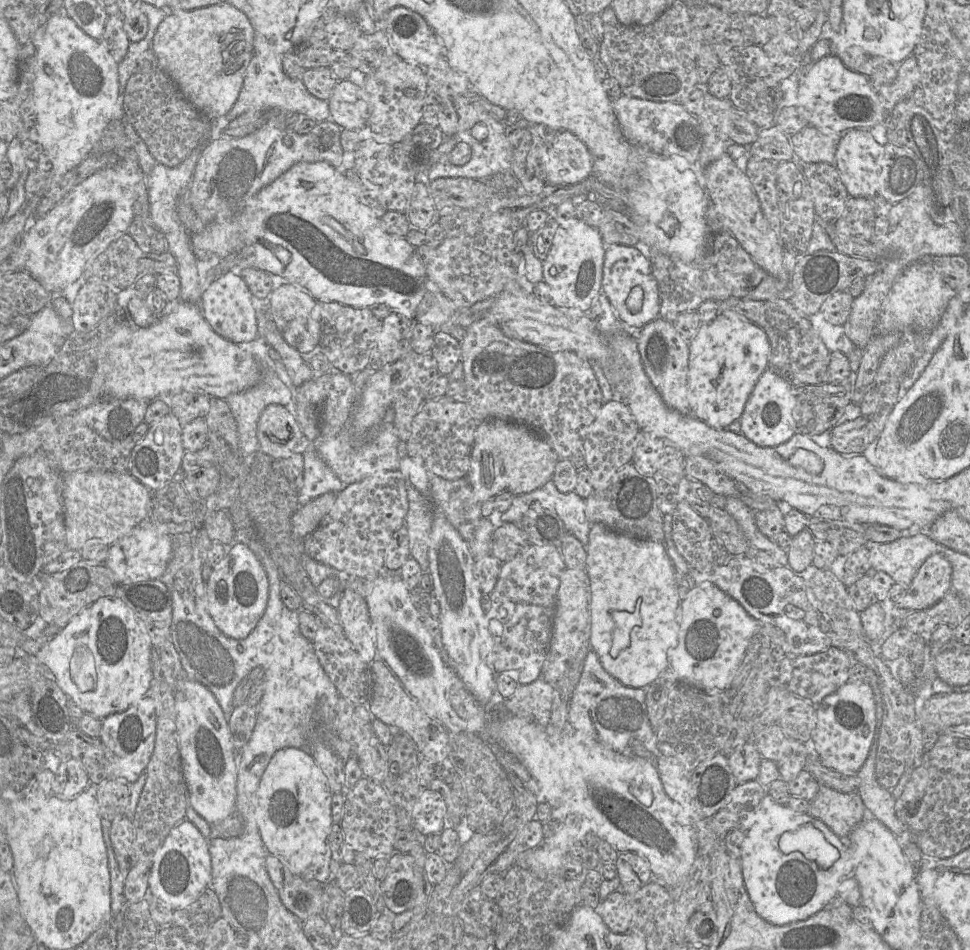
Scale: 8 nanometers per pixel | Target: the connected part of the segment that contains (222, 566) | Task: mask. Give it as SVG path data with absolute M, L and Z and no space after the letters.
M235 542L230 552L214 567L206 586L208 610L218 629L236 640L249 636L263 616L269 597L268 575L256 554L244 543Z

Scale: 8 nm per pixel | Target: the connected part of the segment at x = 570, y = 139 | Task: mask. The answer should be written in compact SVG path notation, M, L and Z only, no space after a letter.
M559 131L548 146L546 178L553 185L574 185L592 174L593 157L587 146L573 133Z

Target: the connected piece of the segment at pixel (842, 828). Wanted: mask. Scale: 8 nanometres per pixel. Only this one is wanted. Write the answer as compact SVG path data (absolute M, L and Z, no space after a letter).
M822 784L814 799L810 801L809 814L823 821L841 839L846 839L866 818L874 818L868 813L858 792L842 793Z

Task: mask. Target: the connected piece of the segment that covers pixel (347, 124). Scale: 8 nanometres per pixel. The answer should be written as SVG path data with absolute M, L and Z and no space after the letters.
M339 80L327 100L330 118L343 129L367 129L369 106L362 86Z

